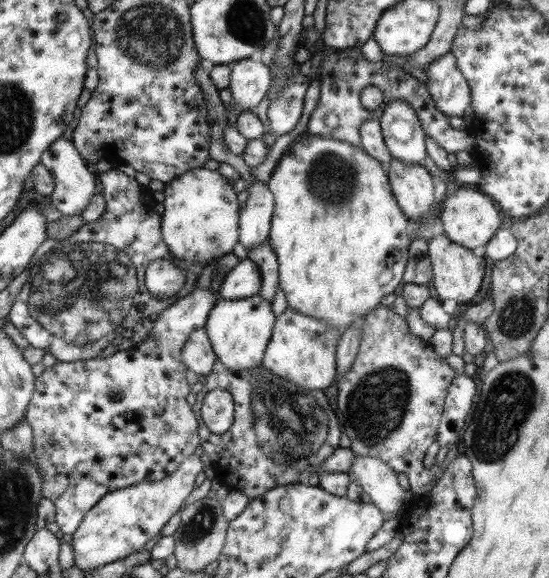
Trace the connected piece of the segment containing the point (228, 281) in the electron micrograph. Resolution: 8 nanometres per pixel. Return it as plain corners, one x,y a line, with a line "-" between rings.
249,258
239,261
239,264
225,277
219,298
222,300
249,299
261,292
264,278
260,267

